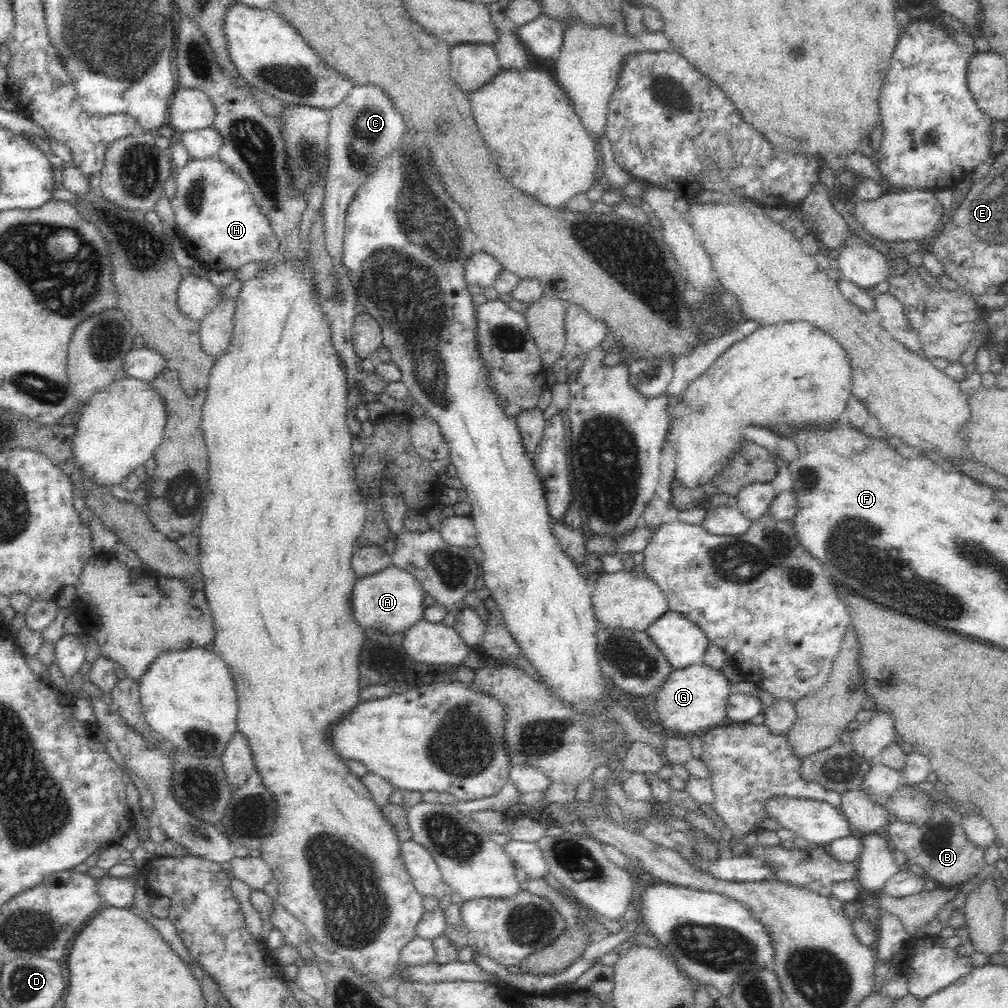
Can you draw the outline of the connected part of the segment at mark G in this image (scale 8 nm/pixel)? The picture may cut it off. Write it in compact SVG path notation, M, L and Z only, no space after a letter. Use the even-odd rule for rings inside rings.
M704 662L673 669L662 690L656 694L655 710L661 719L661 727L670 729L673 734L691 736L697 730L726 723L726 704L732 692L730 685L722 668L712 668Z

